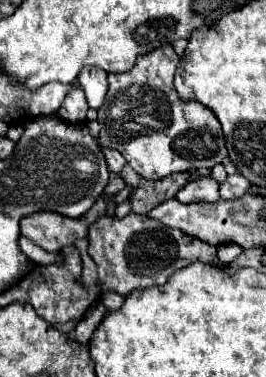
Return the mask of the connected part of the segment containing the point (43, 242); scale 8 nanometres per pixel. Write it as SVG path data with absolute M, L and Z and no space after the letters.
M110 174L110 182L98 202L82 216L82 218L68 218L56 212L36 212L24 216L20 220L20 232L30 238L34 244L44 248L46 252L58 252L64 246L72 246L78 238L88 236L88 226L94 224L106 212L104 196L110 192L120 192L124 188L124 180L116 174Z

